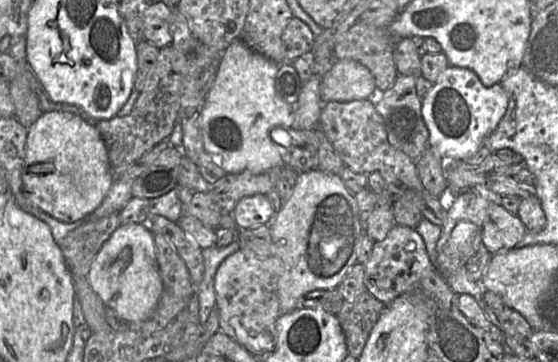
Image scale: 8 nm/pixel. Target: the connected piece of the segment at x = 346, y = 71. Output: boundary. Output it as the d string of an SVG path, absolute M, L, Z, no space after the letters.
M335 59L331 69L322 77L320 97L322 103L370 99L375 88L375 78L365 65L352 59Z

